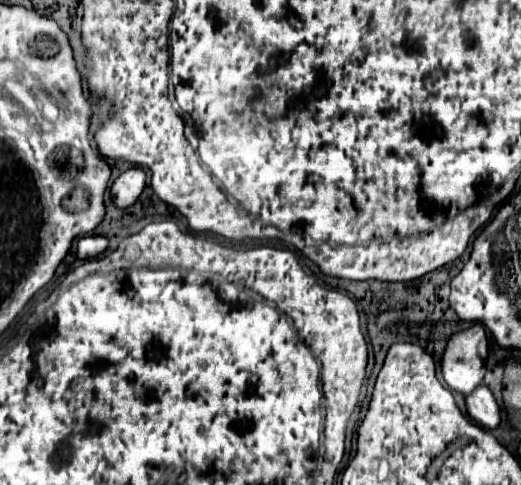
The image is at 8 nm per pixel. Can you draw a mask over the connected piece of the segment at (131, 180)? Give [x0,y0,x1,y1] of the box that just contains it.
[110,166,146,208]

